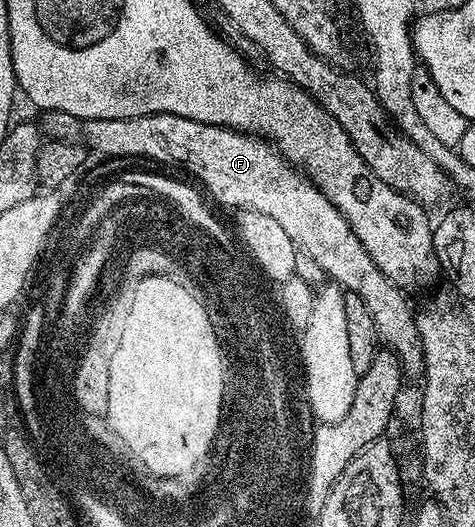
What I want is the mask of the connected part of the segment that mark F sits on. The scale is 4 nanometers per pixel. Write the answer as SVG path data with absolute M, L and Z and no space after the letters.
M45 112L38 124L45 138L54 141L72 141L82 132L83 142L89 150L96 153L105 153L108 157L153 157L164 165L181 165L188 173L193 173L202 184L208 188L208 193L220 205L237 205L237 210L253 209L262 215L270 215L270 219L278 219L278 227L286 230L286 235L295 243L297 250L306 252L322 267L325 278L331 279L341 289L362 295L362 303L370 310L374 319L376 336L386 344L387 352L393 353L400 360L400 367L405 378L423 378L424 375L424 352L420 346L420 336L416 326L416 313L408 306L405 290L401 289L370 259L366 247L354 235L350 223L322 195L317 185L313 185L303 172L292 162L287 161L276 148L269 142L250 133L239 133L236 129L227 129L221 125L207 125L198 123L194 119L182 119L182 115L173 113L152 113L148 117L127 117L126 119L94 119L93 121L81 121L74 115L65 113Z

